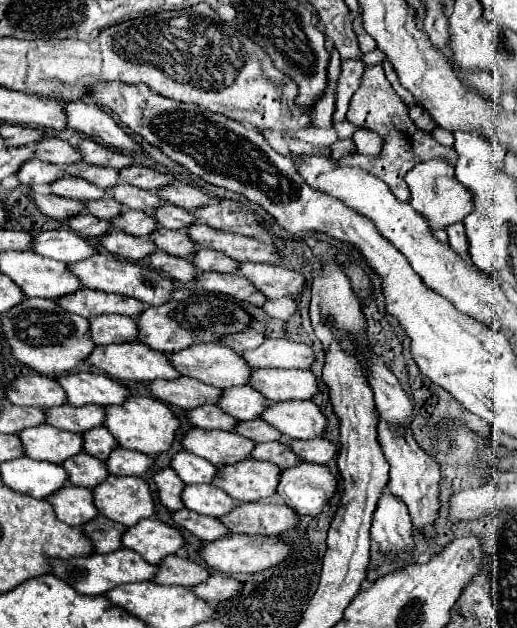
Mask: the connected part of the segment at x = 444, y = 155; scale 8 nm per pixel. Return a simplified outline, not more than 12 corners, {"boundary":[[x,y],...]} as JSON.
{"boundary":[[366,65],[346,119],[378,133],[378,157],[338,163],[380,177],[402,203],[406,171],[458,153],[410,119],[380,65]]}

